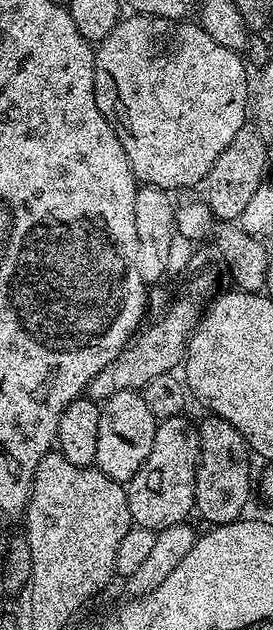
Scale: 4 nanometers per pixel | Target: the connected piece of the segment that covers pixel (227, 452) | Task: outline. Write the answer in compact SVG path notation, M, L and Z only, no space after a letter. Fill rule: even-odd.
M206 415L203 421L199 420L197 422L197 426L202 456L198 470L196 471L194 509L204 520L210 521L206 523L209 523L211 526L227 525L228 523L239 520L245 514L242 512L245 511L246 504L250 501L250 493L252 497L252 473L250 477L250 457L252 458L252 450L240 435L240 431L236 431L236 427L232 427L230 421L225 421L213 415Z

